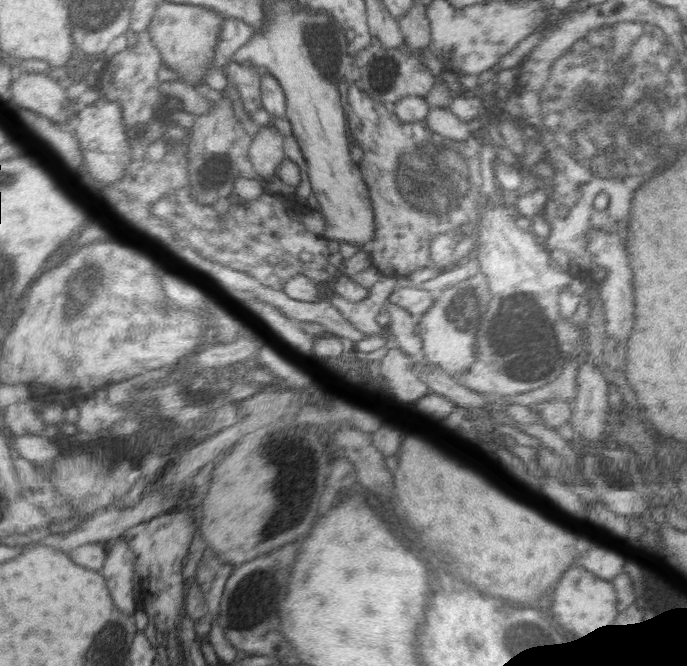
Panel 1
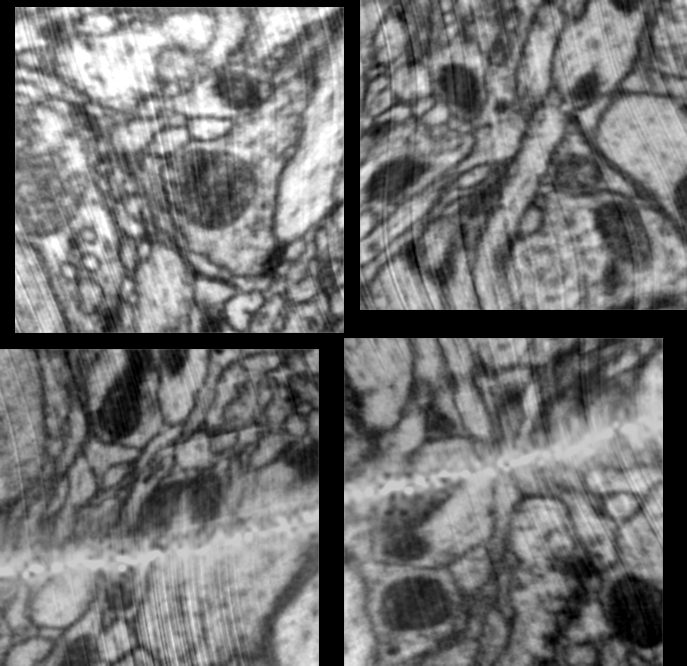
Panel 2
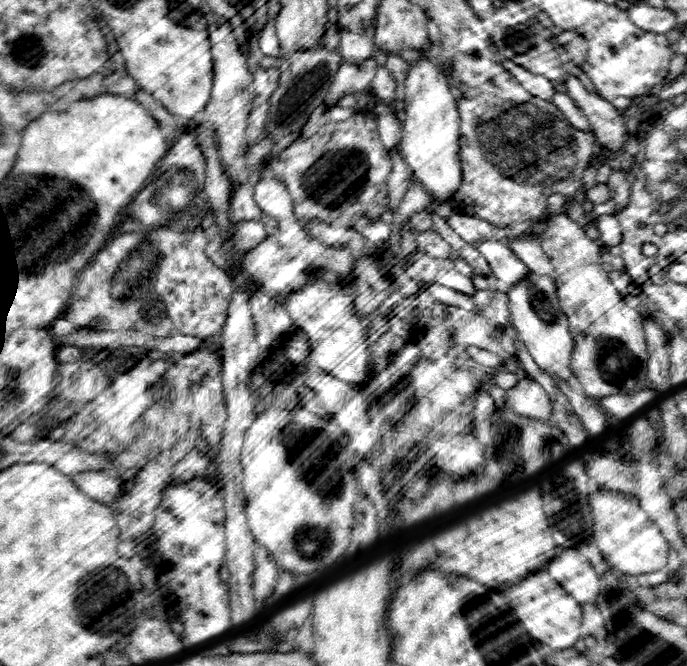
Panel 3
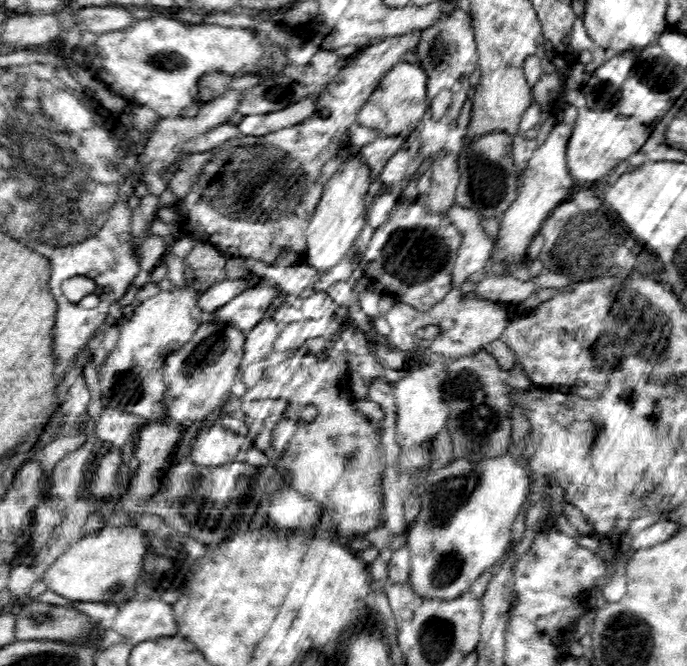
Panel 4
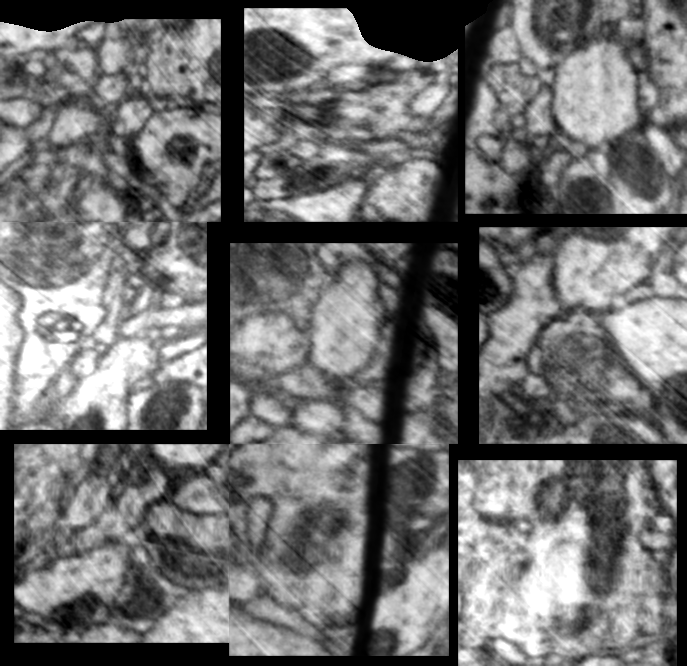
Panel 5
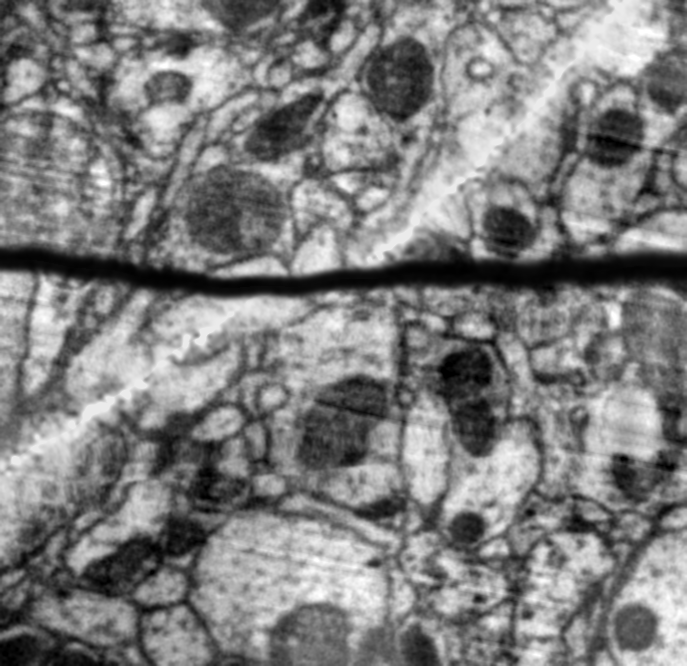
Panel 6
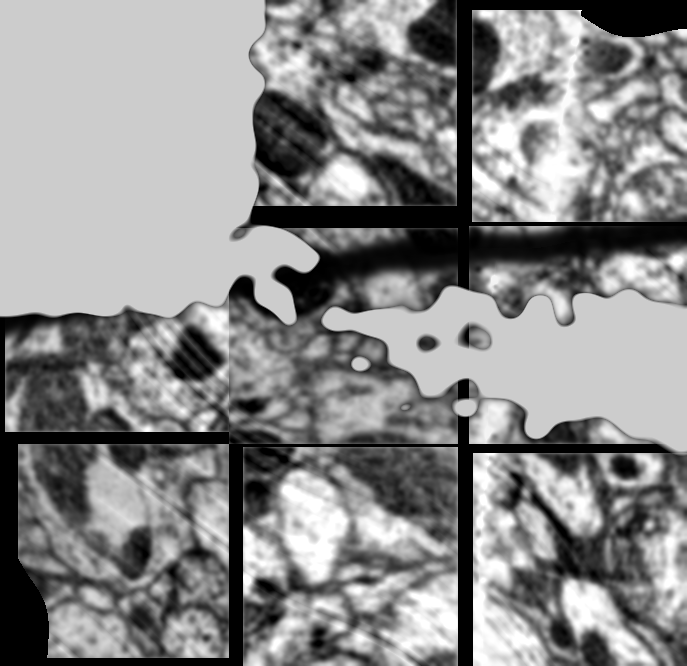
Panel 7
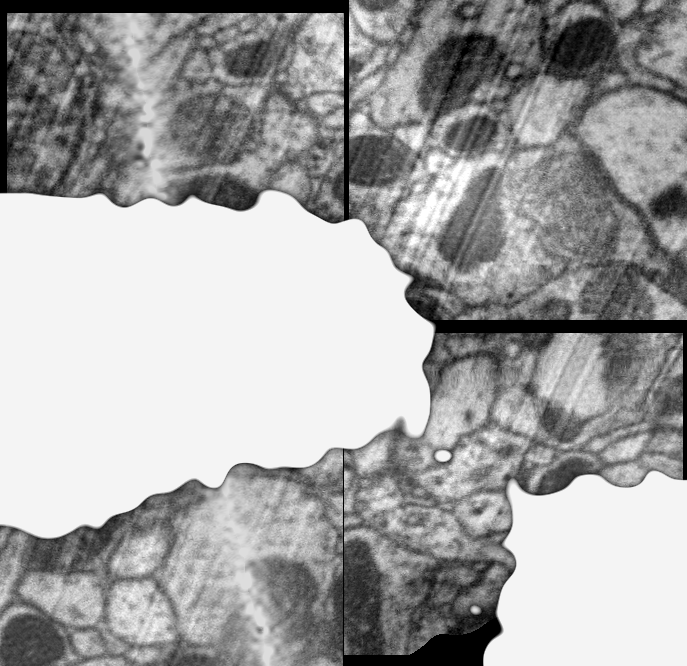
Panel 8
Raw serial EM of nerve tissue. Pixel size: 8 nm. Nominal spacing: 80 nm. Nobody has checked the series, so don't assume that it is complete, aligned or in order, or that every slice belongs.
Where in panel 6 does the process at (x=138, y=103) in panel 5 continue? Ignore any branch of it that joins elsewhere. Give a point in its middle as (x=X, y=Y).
(x=101, y=56)

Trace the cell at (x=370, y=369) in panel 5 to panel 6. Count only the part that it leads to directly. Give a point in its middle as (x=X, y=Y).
(x=404, y=77)

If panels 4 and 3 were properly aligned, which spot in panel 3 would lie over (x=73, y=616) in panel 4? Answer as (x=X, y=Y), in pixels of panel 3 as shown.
(x=631, y=592)

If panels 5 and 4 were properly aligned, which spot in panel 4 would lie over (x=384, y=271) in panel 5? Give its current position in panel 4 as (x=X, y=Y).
(x=364, y=185)

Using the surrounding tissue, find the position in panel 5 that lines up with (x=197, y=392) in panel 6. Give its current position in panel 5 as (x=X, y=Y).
(x=178, y=462)

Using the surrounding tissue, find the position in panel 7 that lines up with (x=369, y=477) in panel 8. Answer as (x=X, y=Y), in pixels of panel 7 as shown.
(x=317, y=595)

